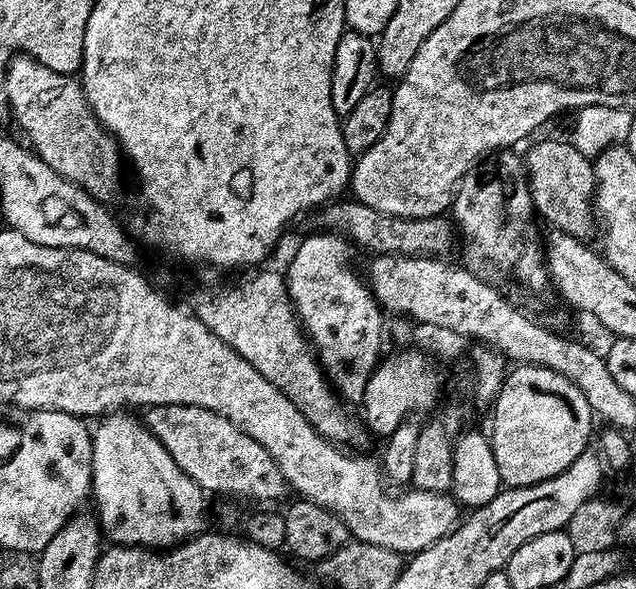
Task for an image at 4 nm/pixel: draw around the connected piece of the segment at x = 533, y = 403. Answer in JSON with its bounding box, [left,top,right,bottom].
[491,365,595,489]

